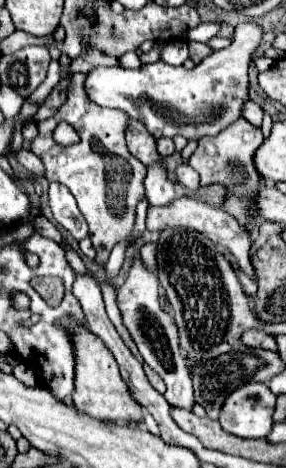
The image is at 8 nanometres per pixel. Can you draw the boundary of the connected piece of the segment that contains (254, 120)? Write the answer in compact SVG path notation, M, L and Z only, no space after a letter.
M247 100L243 104L243 118L247 118L253 126L261 126L261 120L263 120L263 110L259 104L255 104L253 100Z

